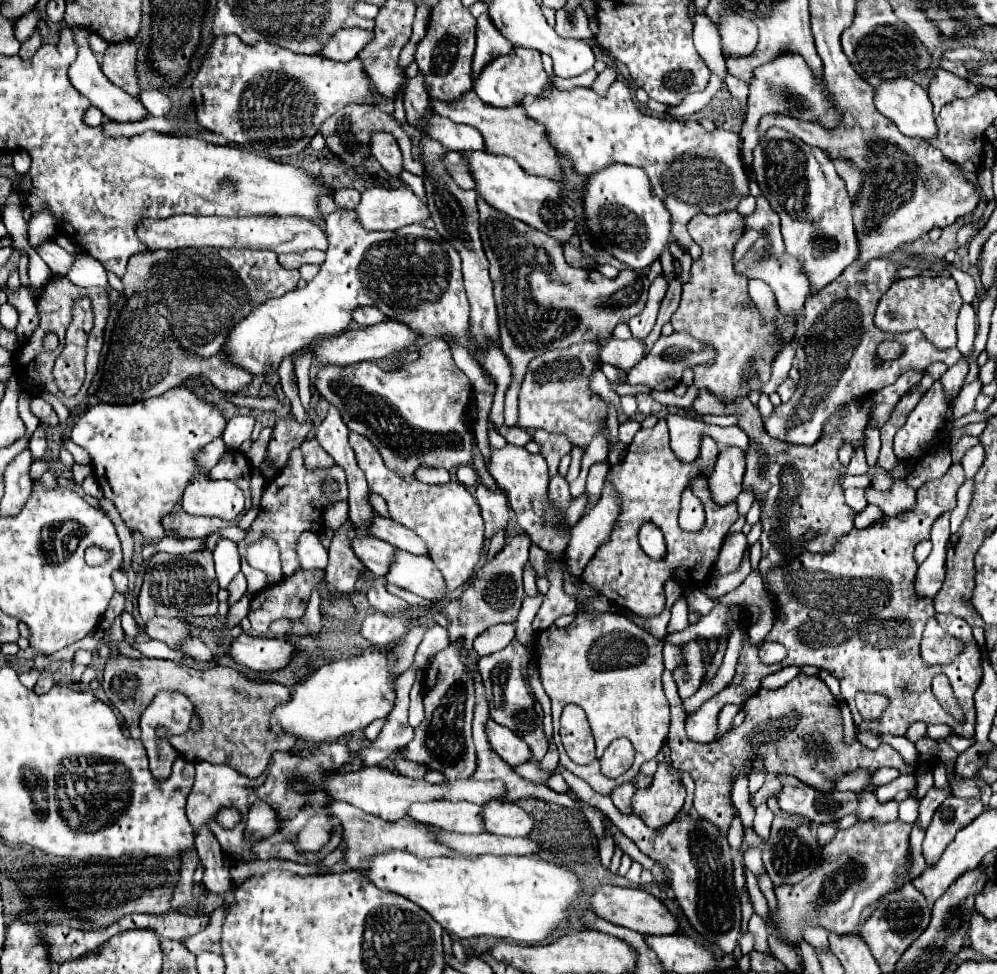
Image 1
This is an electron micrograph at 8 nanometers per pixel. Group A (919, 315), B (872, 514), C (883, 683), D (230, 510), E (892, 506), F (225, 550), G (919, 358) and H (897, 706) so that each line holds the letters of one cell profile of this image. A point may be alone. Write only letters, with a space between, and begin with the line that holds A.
A
B
C H
D
E
F
G

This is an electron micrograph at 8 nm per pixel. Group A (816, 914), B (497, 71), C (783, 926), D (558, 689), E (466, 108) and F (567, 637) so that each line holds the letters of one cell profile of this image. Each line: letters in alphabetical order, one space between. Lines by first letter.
A C
B
D F
E

